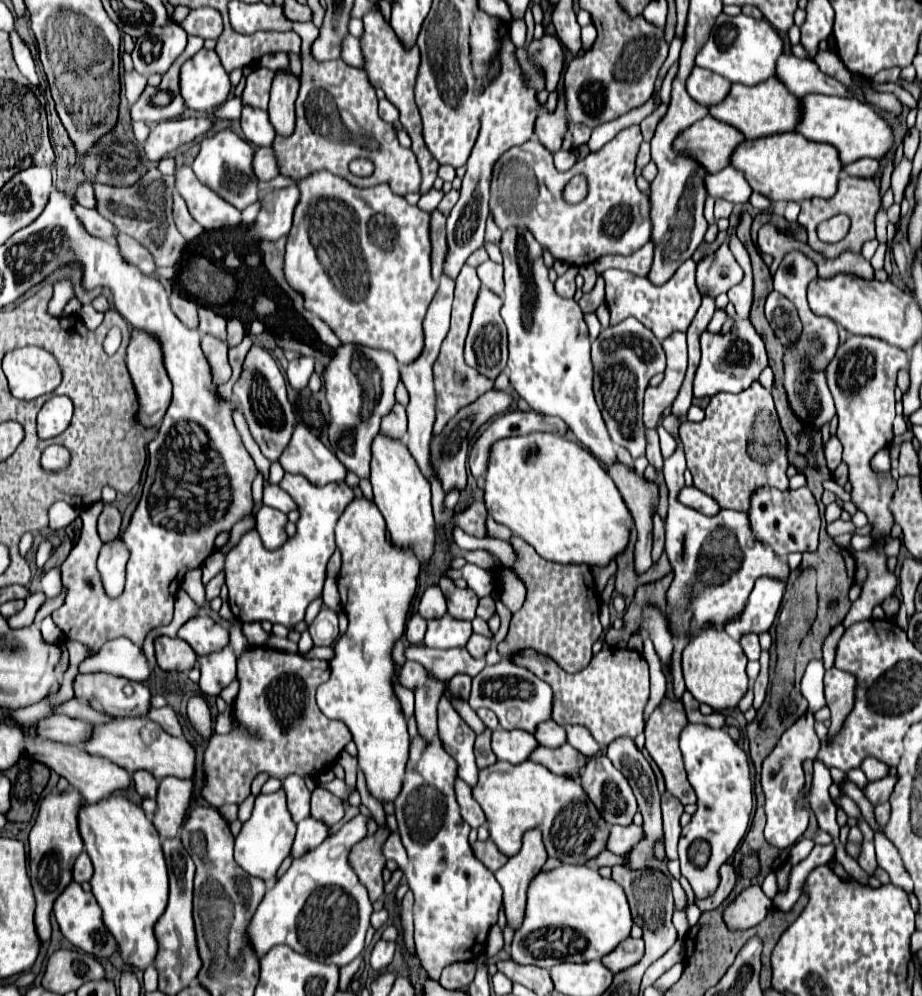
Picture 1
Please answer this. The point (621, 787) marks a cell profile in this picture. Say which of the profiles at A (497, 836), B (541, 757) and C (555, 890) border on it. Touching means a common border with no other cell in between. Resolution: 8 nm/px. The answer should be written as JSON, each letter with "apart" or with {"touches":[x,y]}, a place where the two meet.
{"A":{"touches":[592,804]},"B":{"touches":[583,768]},"C":"apart"}

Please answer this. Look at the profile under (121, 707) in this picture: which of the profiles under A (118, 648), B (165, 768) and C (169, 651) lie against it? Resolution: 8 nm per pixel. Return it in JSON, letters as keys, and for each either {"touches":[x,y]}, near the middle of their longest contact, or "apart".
{"A":{"touches":[113,674]},"B":{"touches":[131,717]},"C":"apart"}

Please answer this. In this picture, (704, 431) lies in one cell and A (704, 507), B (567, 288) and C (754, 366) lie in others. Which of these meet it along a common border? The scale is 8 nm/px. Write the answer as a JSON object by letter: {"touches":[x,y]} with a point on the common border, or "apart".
{"A":{"touches":[708,496]},"B":"apart","C":{"touches":[734,392]}}

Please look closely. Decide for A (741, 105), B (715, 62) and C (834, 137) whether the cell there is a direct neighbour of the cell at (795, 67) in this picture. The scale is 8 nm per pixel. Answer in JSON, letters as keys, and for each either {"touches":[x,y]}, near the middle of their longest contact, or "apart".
{"A":{"touches":[785,88]},"B":{"touches":[775,62]},"C":{"touches":[827,94]}}

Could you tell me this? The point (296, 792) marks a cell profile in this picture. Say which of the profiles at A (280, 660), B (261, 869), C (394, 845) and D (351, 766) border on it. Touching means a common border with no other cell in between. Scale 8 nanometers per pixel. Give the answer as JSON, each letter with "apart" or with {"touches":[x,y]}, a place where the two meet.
{"A":{"touches":[292,774]},"B":{"touches":[287,807]},"C":"apart","D":"apart"}

